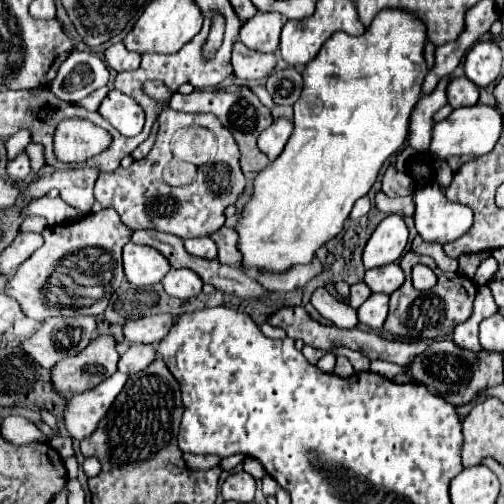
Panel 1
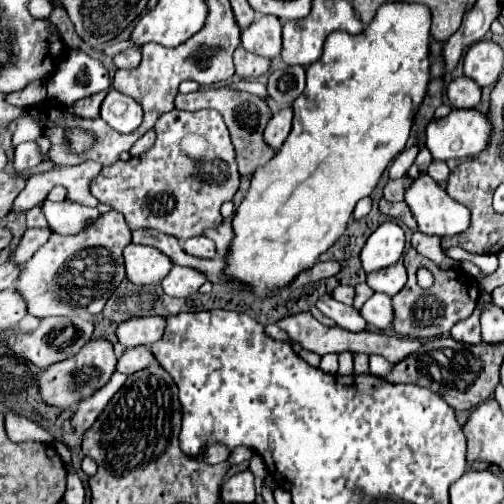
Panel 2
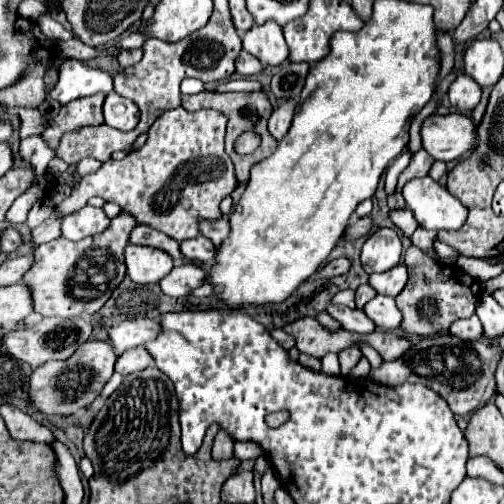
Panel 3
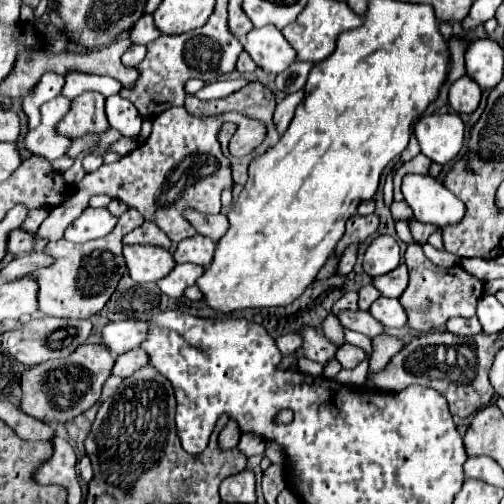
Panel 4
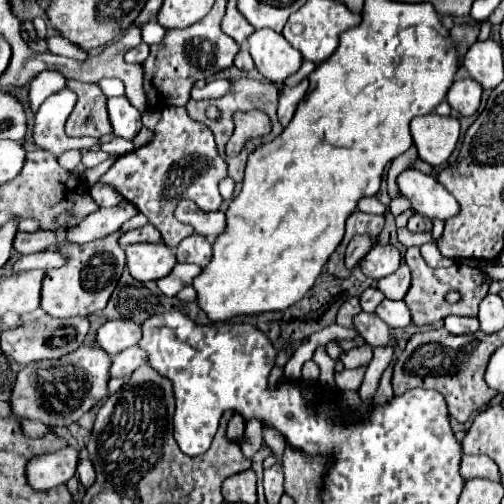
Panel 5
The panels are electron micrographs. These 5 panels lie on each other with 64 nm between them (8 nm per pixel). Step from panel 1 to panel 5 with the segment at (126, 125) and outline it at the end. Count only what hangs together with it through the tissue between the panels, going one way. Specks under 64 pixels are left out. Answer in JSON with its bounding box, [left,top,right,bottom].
[108,98,142,140]

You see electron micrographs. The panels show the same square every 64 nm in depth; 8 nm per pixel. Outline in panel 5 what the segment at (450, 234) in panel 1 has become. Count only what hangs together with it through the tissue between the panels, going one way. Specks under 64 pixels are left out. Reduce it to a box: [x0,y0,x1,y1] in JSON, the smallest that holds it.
[396,168,460,220]

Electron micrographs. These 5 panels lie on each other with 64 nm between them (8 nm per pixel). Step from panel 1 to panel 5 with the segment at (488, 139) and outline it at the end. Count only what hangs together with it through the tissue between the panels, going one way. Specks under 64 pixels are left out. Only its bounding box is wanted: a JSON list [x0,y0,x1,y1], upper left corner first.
[410,112,460,166]

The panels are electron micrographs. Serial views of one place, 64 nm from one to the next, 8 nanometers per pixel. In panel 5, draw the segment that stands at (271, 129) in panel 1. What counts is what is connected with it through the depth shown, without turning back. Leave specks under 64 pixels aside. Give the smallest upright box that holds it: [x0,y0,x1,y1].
[278,78,308,126]

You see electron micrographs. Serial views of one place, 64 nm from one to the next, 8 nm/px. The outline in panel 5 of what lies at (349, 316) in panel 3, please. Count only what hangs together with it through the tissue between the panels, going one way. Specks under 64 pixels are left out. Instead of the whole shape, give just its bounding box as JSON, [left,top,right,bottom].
[354,312,390,346]

